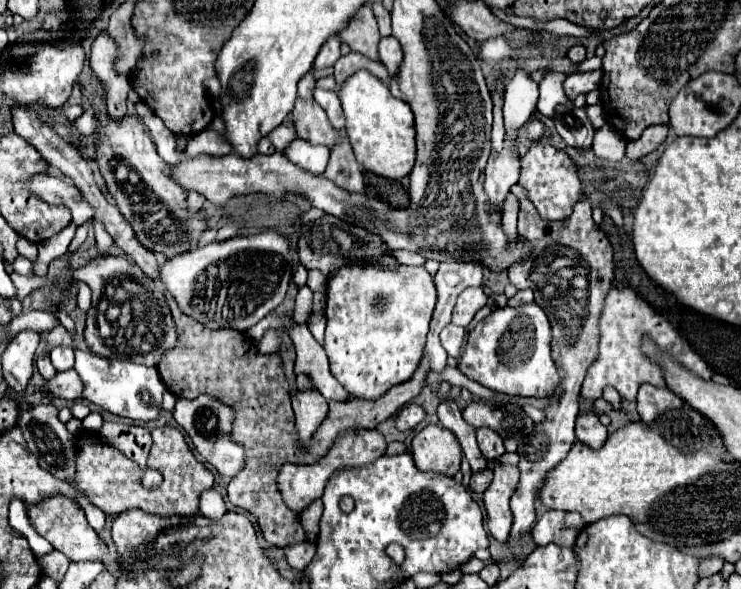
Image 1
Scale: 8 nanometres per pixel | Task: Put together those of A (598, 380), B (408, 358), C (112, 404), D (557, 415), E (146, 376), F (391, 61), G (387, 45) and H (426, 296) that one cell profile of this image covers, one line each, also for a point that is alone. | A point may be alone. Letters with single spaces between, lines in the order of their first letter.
A
B H
C E
D
F G

